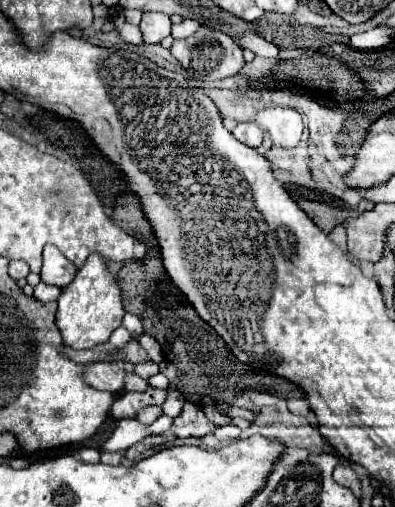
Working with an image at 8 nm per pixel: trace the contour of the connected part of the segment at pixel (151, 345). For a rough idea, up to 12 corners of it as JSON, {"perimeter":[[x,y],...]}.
{"perimeter":[[152,336],[136,338],[152,362],[162,362],[162,350]]}

